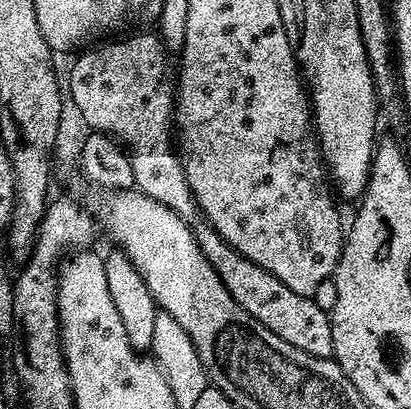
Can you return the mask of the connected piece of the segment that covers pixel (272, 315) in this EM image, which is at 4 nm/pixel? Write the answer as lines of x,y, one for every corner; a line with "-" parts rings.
153,30
124,36
86,47
69,72
67,92
73,95
73,104
85,119
86,129
104,132
127,146
136,191
155,198
155,202
163,202
184,220
192,222
199,250
203,250
223,286
227,286
231,298
235,298
247,314
263,322
271,334
279,334
283,342
291,342
291,346
312,356
332,357
329,312
321,309
316,299
287,290
275,274
263,270
263,266
255,266
251,258
243,258
239,250
219,238
211,225
198,218
199,209
185,181
181,158
174,151
175,140
171,135
171,121
175,116
175,76
172,71
169,73
167,49

